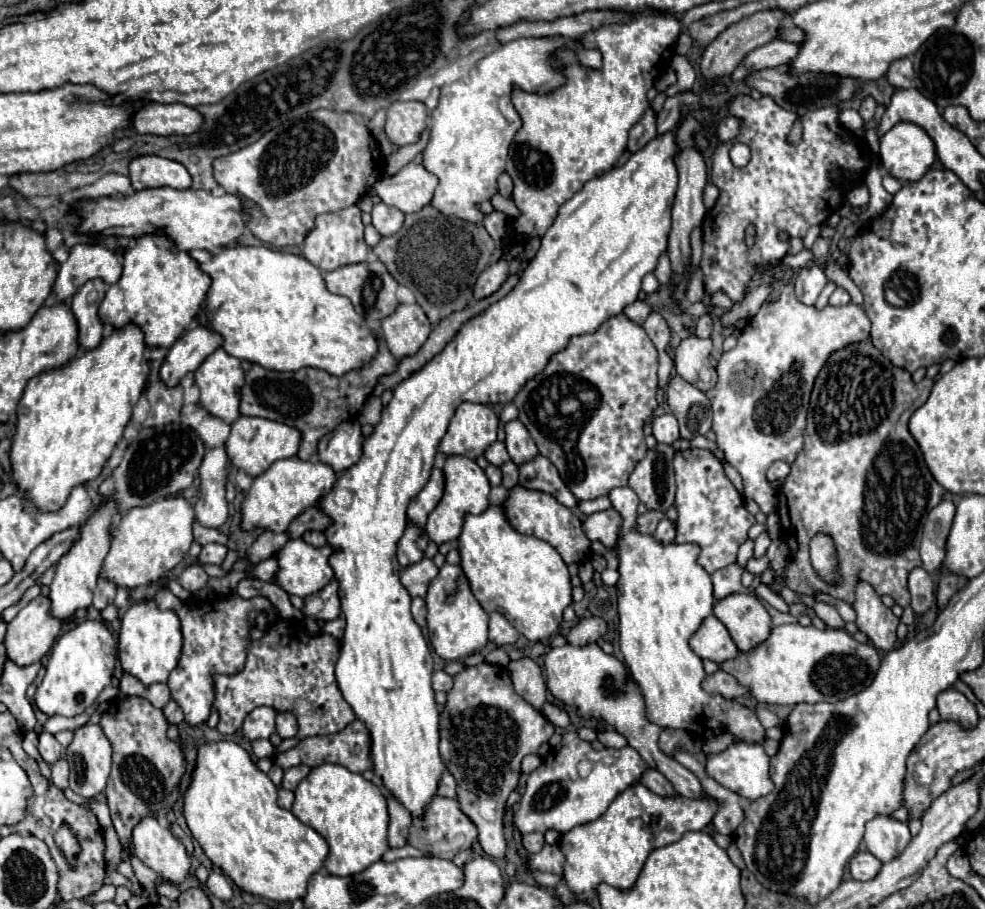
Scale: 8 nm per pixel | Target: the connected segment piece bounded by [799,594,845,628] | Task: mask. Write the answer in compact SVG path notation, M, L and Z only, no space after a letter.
M799 594L801 601L810 600L811 607L817 612L819 618L823 618L831 628L843 628L845 622L841 620L841 616L837 614L837 610L833 610L831 606L827 606L826 603L816 602L811 596Z

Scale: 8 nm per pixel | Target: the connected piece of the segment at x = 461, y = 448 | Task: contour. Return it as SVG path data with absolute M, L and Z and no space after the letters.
M463 402L439 444L439 450L447 456L465 456L477 460L497 440L499 418L491 406Z

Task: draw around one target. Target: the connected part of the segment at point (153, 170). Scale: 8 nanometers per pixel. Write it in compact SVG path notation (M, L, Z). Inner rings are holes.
M141 156L129 164L133 190L171 186L177 190L191 188L191 176L179 162L161 156Z

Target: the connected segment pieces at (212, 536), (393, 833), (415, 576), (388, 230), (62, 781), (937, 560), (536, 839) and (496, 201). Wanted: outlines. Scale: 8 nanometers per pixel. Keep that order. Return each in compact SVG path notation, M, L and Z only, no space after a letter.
M197 520L193 522L193 536L195 536L195 542L199 542L201 546L205 546L205 544L209 544L209 542L227 544L227 536L225 536L225 534L221 534L221 532L215 530L215 528L201 526Z
M387 796L387 806L389 806L389 818L391 818L389 820L389 846L391 848L405 846L407 844L407 834L409 834L411 814L393 796Z
M423 558L421 562L401 570L401 584L407 588L411 598L417 598L417 596L425 598L427 588L437 574L439 574L439 568L433 564L433 560Z
M383 202L375 204L371 210L371 218L373 218L373 226L377 228L377 232L381 236L393 236L403 222L403 212L397 208L389 208Z
M57 760L55 764L51 764L51 782L59 788L59 790L63 790L63 788L67 788L67 778L69 778L69 764L67 764L67 760Z
M943 500L929 512L921 540L921 560L927 572L935 572L943 564L945 542L953 524L953 516L955 504L951 500Z
M529 832L529 834L523 834L521 836L521 844L523 848L529 852L529 854L535 854L543 848L545 840L543 840L543 834L541 832Z
M499 193L495 194L493 198L491 198L491 204L495 210L499 210L511 218L515 218L519 215L519 210L513 200L504 198Z

